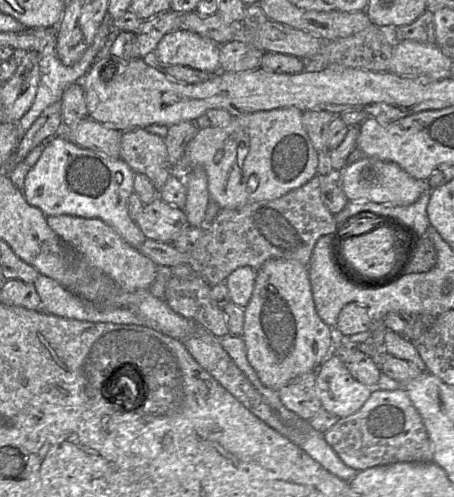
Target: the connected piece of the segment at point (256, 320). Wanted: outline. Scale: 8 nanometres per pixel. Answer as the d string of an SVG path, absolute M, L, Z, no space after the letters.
M270 259L257 270L251 299L244 308L242 338L245 342L249 364L261 383L269 389L278 391L295 378L317 371L322 362L333 353L336 333L317 314L308 266L296 260Z

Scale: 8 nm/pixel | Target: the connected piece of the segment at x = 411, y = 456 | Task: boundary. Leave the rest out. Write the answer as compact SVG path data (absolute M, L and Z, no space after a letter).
M403 387L397 390L375 388L356 413L340 418L324 434L338 457L359 471L402 462L433 462L433 446L423 420Z

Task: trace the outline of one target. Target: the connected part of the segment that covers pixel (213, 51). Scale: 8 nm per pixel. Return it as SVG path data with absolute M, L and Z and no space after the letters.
M180 29L160 40L152 58L159 67L184 66L209 74L221 71L220 45Z

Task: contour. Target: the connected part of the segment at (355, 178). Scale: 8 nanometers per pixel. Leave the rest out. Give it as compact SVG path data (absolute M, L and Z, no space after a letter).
M364 156L346 165L342 172L342 188L348 201L371 201L390 205L406 206L414 203L426 190L427 181L417 180L396 163Z

